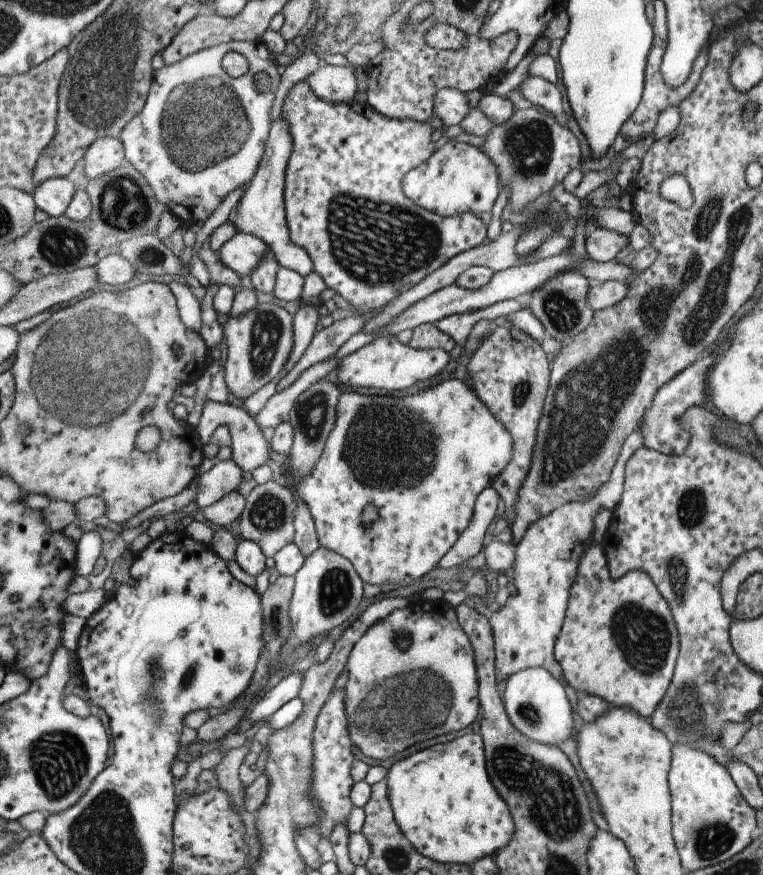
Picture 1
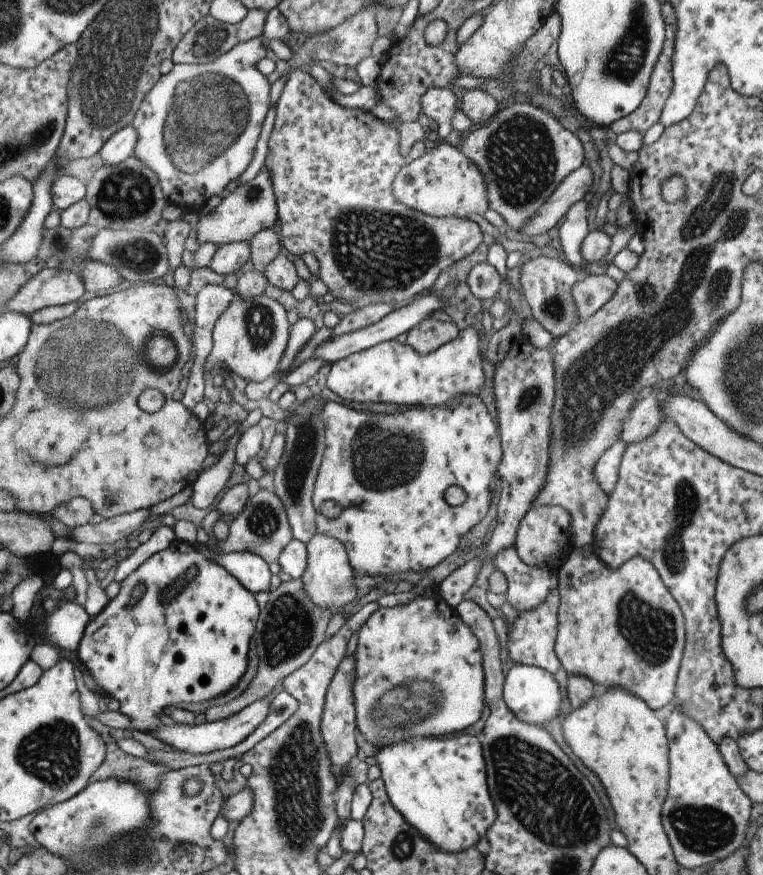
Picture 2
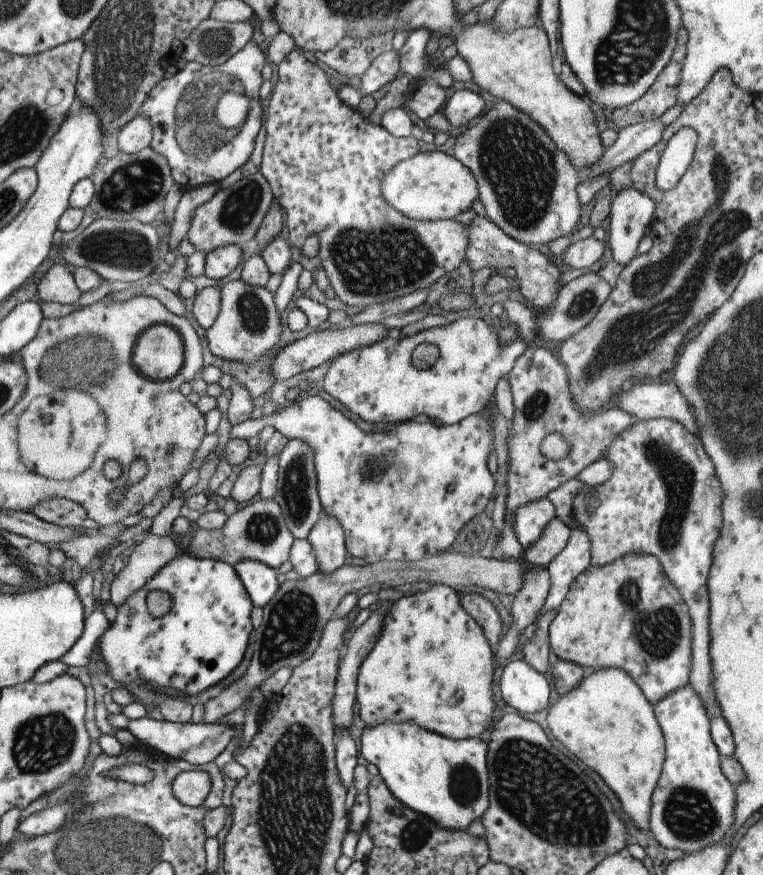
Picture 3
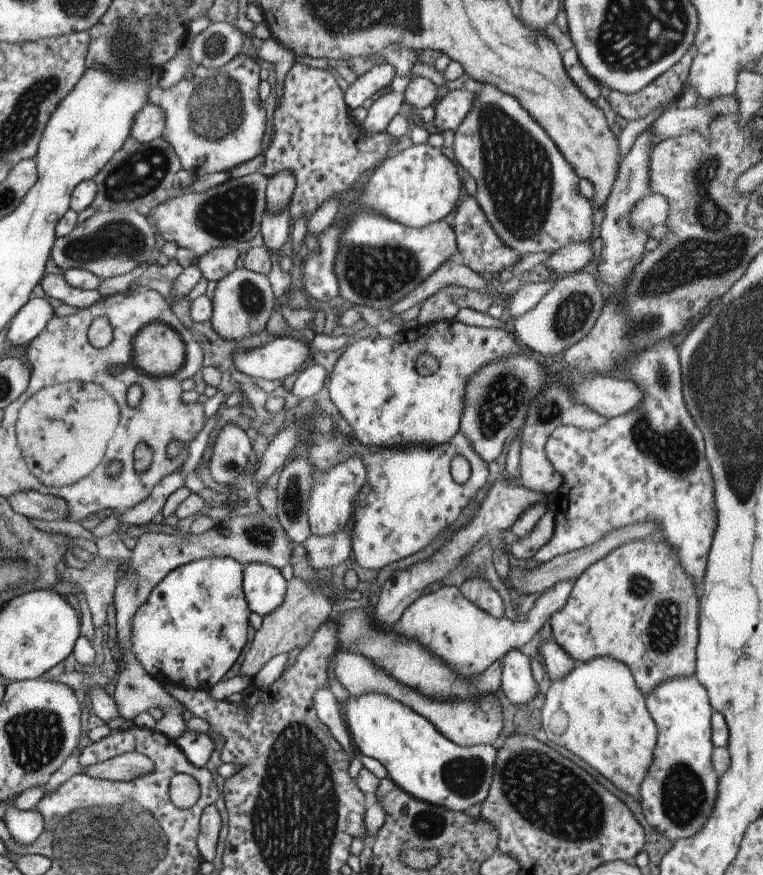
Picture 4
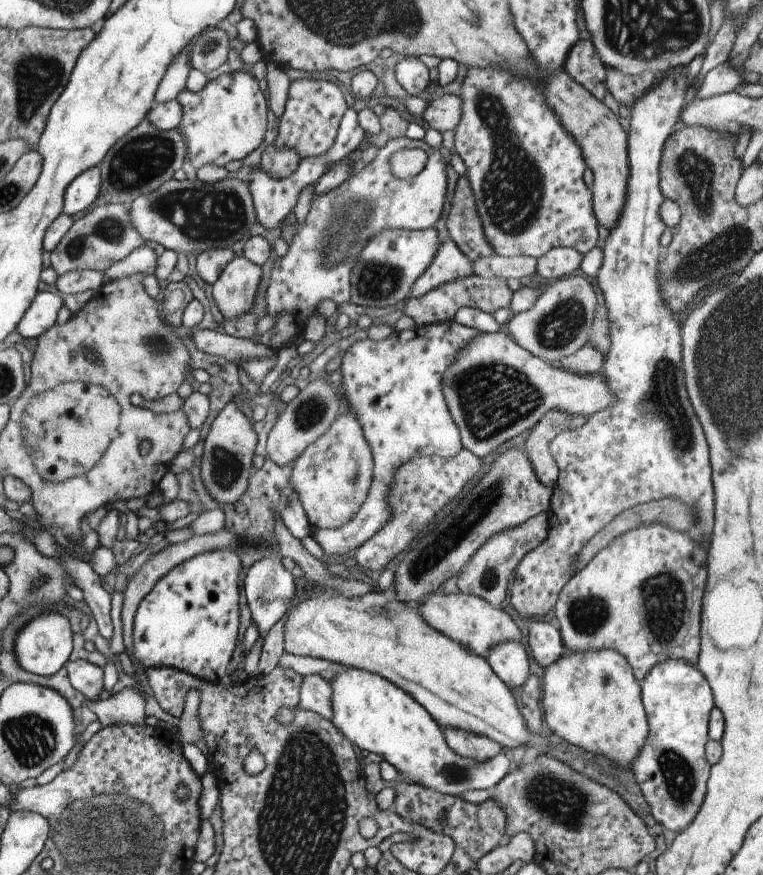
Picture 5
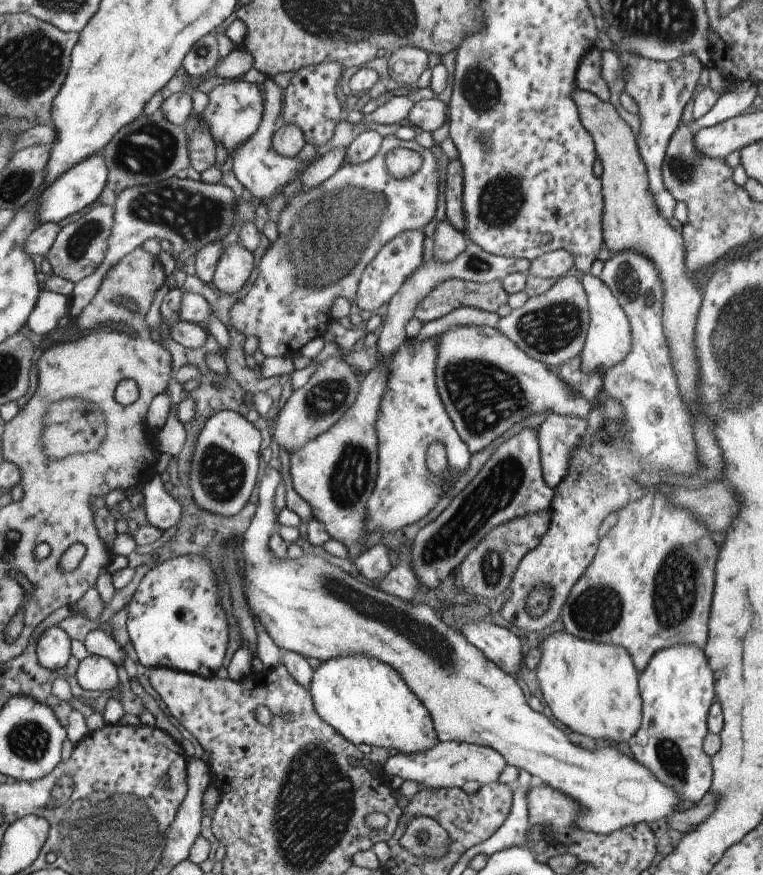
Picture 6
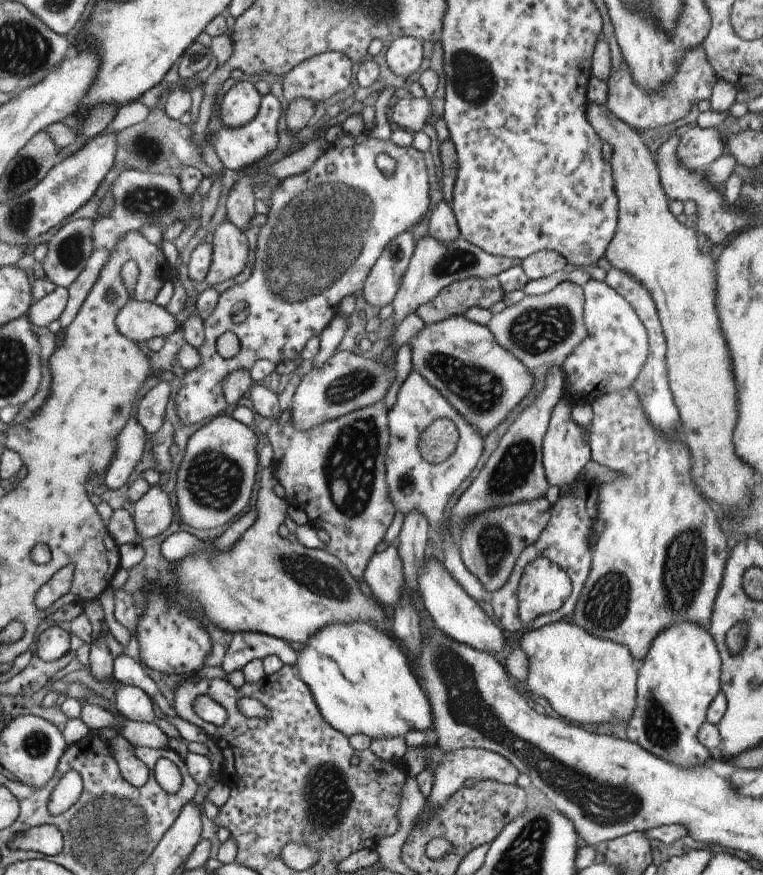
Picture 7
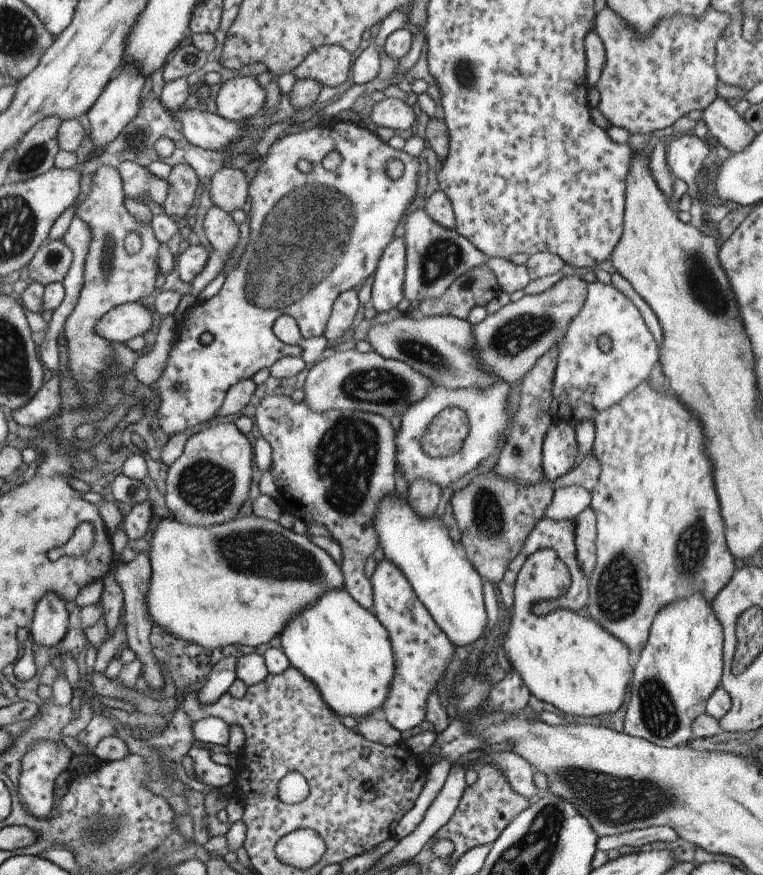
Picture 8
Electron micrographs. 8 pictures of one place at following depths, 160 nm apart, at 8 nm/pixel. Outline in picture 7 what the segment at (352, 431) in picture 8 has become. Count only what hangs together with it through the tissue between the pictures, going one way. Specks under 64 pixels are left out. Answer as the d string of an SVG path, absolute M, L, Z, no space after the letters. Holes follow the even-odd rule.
M256 385L251 390L249 390L249 402L252 406L252 412L257 412L263 417L270 416L274 422L271 424L269 429L266 431L266 437L268 438L268 442L270 447L272 448L273 460L270 464L270 467L274 470L276 479L285 492L284 500L287 505L291 505L297 508L300 508L305 514L307 518L307 522L314 528L319 529L323 528L325 532L327 532L329 536L329 542L327 544L327 552L338 558L342 563L347 572L358 582L358 578L362 577L363 569L369 560L369 557L375 553L375 546L379 544L383 540L383 534L385 534L385 530L387 530L387 526L391 524L391 519L393 518L393 514L395 512L392 507L391 502L387 498L387 485L385 482L385 473L384 473L384 456L386 451L386 446L388 445L388 432L386 425L386 414L387 411L385 409L385 405L383 404L383 400L374 402L373 404L368 404L367 406L363 406L363 408L356 408L347 414L341 415L336 419L327 421L326 423L320 424L319 426L310 428L309 430L302 431L295 427L290 420L285 423L283 428L279 430L279 420L278 417L281 414L279 411L279 404L277 403L277 394L269 391L268 388L262 385Z

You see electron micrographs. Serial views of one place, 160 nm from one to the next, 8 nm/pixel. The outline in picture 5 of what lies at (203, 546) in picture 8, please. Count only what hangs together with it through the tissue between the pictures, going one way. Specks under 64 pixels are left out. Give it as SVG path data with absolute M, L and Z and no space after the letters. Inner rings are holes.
M331 590L314 597L295 592L287 602L286 622L283 626L283 652L293 656L321 658L345 667L354 667L379 674L387 682L395 684L403 692L409 694L419 706L433 718L443 732L445 728L455 728L463 732L471 732L477 736L485 736L497 742L501 748L513 750L525 746L526 756L545 754L547 740L541 738L541 732L531 734L523 722L523 716L517 708L511 690L491 671L491 666L481 656L469 654L461 644L450 640L447 636L433 630L417 612L414 604L399 602L394 592L379 590L364 596L344 597Z

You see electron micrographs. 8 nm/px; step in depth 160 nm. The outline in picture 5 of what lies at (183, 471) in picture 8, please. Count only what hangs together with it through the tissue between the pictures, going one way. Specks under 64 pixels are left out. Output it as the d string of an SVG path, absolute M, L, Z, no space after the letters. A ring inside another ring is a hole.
M229 400L211 422L203 442L199 476L211 500L221 504L237 504L253 471L252 457L256 443L257 436L251 424L234 402Z

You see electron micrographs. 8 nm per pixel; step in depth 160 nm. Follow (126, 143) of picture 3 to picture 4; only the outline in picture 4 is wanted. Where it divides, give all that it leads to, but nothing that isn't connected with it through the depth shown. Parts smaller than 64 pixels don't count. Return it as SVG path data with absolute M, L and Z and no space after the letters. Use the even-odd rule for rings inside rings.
M147 103L135 113L128 136L139 142L149 142L149 140L161 136L163 125L162 111L155 105Z

